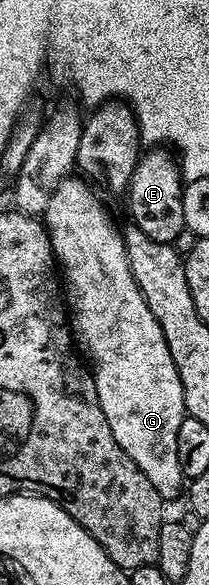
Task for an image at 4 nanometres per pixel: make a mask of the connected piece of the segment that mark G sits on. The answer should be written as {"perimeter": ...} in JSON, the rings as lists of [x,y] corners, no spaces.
{"perimeter":[[[76,177],[63,179],[43,215],[53,245],[53,257],[63,275],[63,286],[71,307],[71,330],[76,341],[80,345],[82,342],[89,353],[88,361],[99,392],[99,404],[103,408],[103,416],[107,416],[107,424],[111,424],[111,432],[115,432],[119,448],[135,460],[139,472],[151,480],[151,488],[155,488],[163,500],[177,498],[180,494],[182,497],[183,475],[179,468],[177,441],[179,424],[183,424],[187,417],[183,384],[179,380],[175,360],[171,360],[163,328],[159,328],[159,320],[151,316],[151,308],[147,308],[143,292],[139,292],[139,284],[135,284],[135,276],[131,276],[122,231],[119,226],[117,230],[108,212],[101,207],[100,200],[93,195],[94,187]]]}

